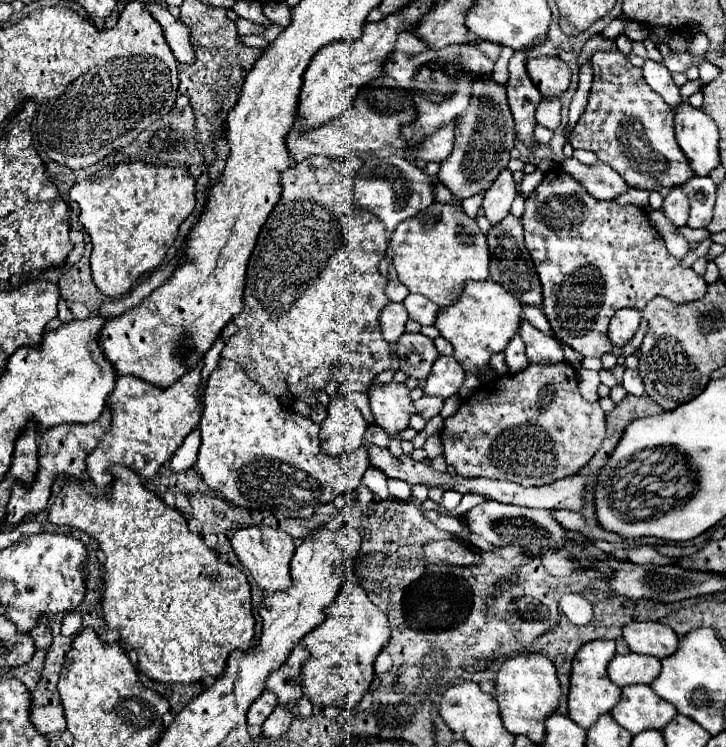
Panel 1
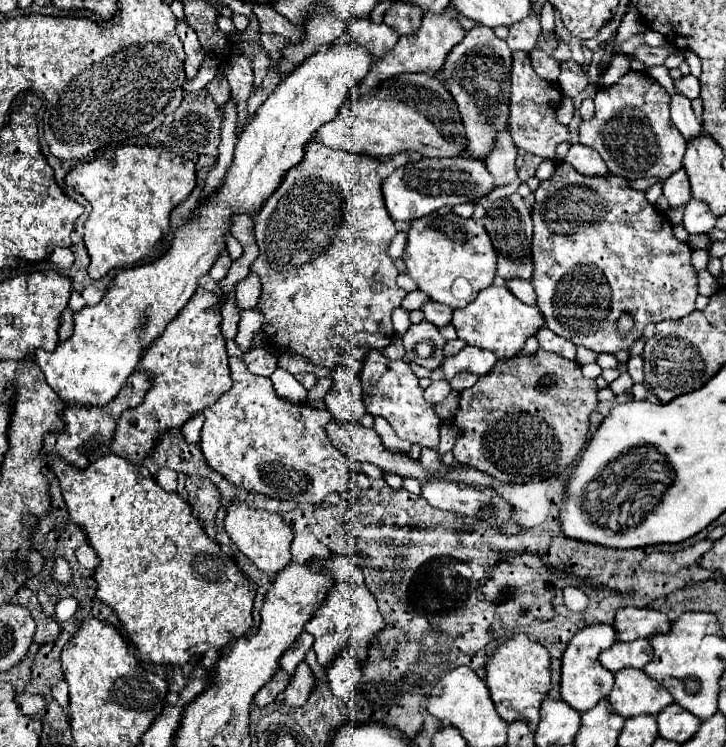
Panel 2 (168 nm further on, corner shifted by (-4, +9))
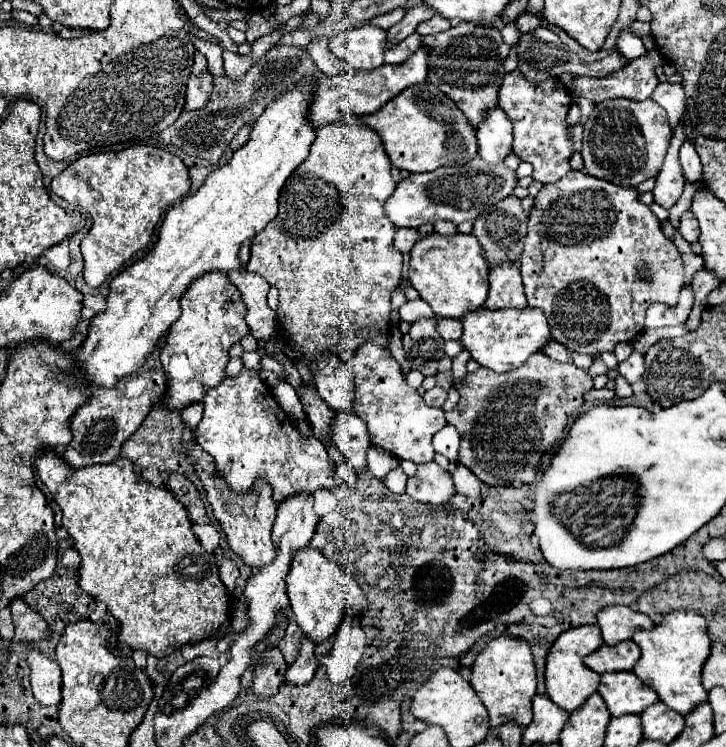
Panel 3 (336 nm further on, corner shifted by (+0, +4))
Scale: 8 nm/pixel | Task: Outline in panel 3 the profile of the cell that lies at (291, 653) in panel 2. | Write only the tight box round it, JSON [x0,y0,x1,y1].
[278,620,304,664]

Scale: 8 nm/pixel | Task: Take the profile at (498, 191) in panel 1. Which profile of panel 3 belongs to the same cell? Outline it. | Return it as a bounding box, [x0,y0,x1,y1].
[476,106,512,164]

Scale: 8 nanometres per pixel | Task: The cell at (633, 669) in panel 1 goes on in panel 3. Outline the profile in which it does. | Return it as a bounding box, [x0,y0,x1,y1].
[584,640,640,674]

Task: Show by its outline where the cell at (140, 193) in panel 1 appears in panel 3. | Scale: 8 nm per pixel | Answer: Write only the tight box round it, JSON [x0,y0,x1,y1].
[50,146,190,288]

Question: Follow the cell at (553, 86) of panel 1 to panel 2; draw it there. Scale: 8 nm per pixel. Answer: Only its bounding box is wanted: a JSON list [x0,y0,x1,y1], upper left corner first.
[558,61,588,97]

